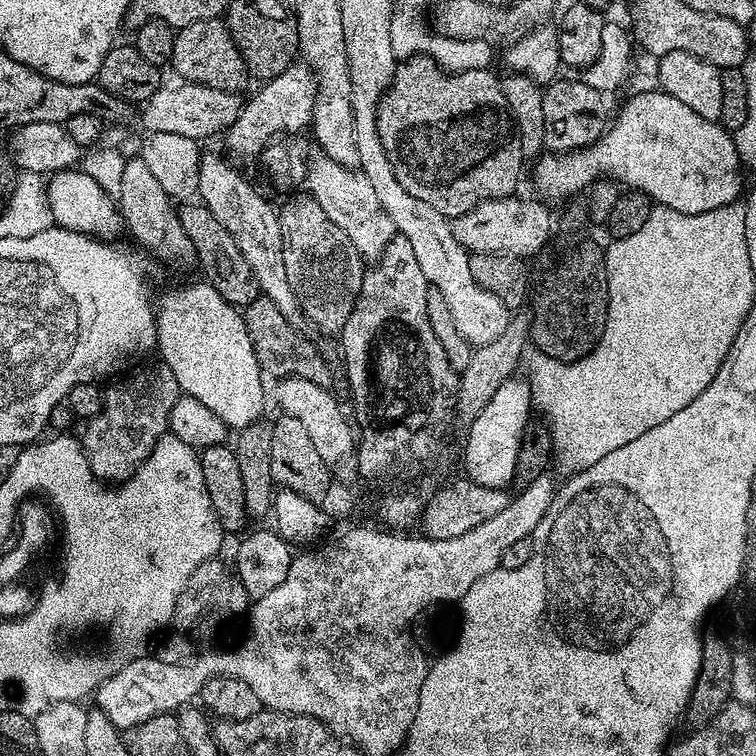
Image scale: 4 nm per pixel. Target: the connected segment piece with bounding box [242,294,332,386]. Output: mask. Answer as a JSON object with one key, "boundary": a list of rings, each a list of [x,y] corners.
{"boundary":[[[261,294],[242,311],[246,322],[246,334],[250,334],[250,342],[254,346],[254,354],[260,363],[261,373],[269,377],[276,376],[275,378],[297,376],[315,384],[331,385],[332,372],[328,369],[323,354],[300,333],[301,329],[297,325],[291,324],[284,317],[282,310],[278,310],[278,306],[270,302],[270,298]]]}

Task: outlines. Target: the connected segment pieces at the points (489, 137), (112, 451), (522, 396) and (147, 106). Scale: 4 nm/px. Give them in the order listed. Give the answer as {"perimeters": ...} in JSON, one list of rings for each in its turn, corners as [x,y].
{"perimeters":[[[[409,56],[401,59],[396,66],[396,76],[392,80],[380,102],[380,109],[376,115],[378,118],[379,137],[382,138],[382,146],[386,150],[386,158],[390,158],[390,166],[394,166],[394,178],[406,186],[414,198],[422,198],[426,206],[434,206],[442,215],[449,218],[455,218],[466,214],[483,202],[483,200],[497,200],[503,196],[511,196],[517,191],[520,184],[520,171],[524,168],[526,157],[524,151],[520,149],[520,136],[516,133],[516,124],[512,121],[512,111],[508,109],[508,103],[504,97],[504,92],[500,88],[498,76],[492,73],[488,68],[479,68],[478,70],[462,70],[461,72],[446,72],[436,61],[429,56]]],[[[163,362],[155,363],[106,388],[99,415],[85,423],[81,447],[96,479],[108,484],[124,483],[167,433],[170,412],[182,393],[174,372]]],[[[513,378],[494,390],[494,398],[490,398],[490,402],[486,402],[486,406],[482,406],[480,413],[467,425],[463,472],[467,479],[478,482],[478,486],[502,489],[507,489],[515,481],[518,446],[522,442],[524,428],[530,422],[528,411],[531,413],[533,408],[532,390],[527,379]]],[[[175,83],[169,88],[168,85],[161,86],[152,97],[143,101],[144,113],[140,116],[140,124],[145,133],[182,134],[182,138],[204,142],[207,136],[227,130],[244,108],[244,100],[237,93],[214,90],[208,84]]]]}

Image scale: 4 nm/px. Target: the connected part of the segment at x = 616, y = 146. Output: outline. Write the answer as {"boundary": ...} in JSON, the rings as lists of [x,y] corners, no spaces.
{"boundary":[[[655,91],[640,92],[637,96],[630,97],[593,144],[575,148],[572,152],[541,155],[535,161],[536,188],[541,192],[537,193],[549,201],[567,201],[572,198],[567,196],[572,196],[575,192],[583,193],[592,183],[607,178],[624,186],[634,186],[635,191],[645,192],[659,207],[678,210],[682,214],[702,214],[716,210],[718,206],[737,203],[741,199],[742,165],[733,133],[717,121],[702,118],[702,114],[690,110],[690,106],[678,102],[678,98],[674,98],[669,92]]]}

